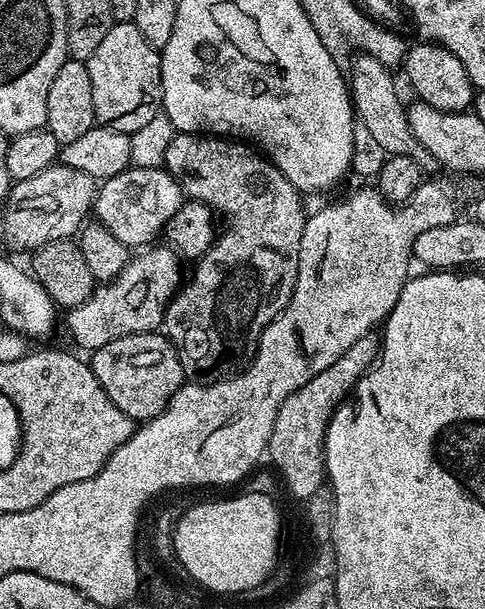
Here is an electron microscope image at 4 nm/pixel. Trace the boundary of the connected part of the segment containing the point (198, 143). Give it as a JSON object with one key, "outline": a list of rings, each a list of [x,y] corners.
{"outline":[[[177,132],[176,138],[166,147],[163,168],[167,169],[168,174],[180,184],[180,190],[184,192],[185,198],[193,201],[200,201],[203,205],[209,205],[221,218],[232,221],[232,226],[228,230],[221,232],[213,241],[211,249],[195,262],[196,270],[192,273],[192,278],[187,278],[186,284],[177,289],[176,294],[169,301],[164,312],[164,323],[162,332],[167,337],[170,344],[178,351],[178,359],[182,363],[182,371],[189,382],[202,385],[212,385],[215,381],[223,381],[225,377],[232,376],[233,373],[240,372],[256,351],[256,345],[260,341],[260,336],[264,328],[284,310],[286,303],[290,303],[290,295],[294,291],[294,283],[298,279],[298,251],[302,243],[302,231],[306,220],[306,208],[300,200],[302,194],[278,171],[278,167],[273,165],[267,157],[261,155],[255,148],[241,143],[235,139],[225,139],[215,135],[201,135],[198,133]]]}

